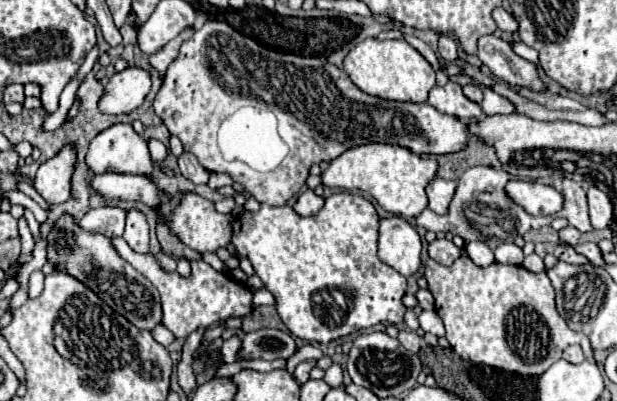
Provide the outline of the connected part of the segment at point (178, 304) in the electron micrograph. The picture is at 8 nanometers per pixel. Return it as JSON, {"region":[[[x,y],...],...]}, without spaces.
{"region":[[[113,238],[113,248],[121,258],[125,258],[137,272],[141,272],[161,294],[163,302],[163,326],[167,326],[177,338],[187,338],[197,328],[219,324],[227,318],[245,318],[253,312],[253,290],[247,284],[237,282],[231,274],[219,272],[205,264],[203,260],[191,260],[189,278],[179,276],[179,272],[167,272],[159,266],[157,258],[151,254],[137,254],[123,238]]]}

